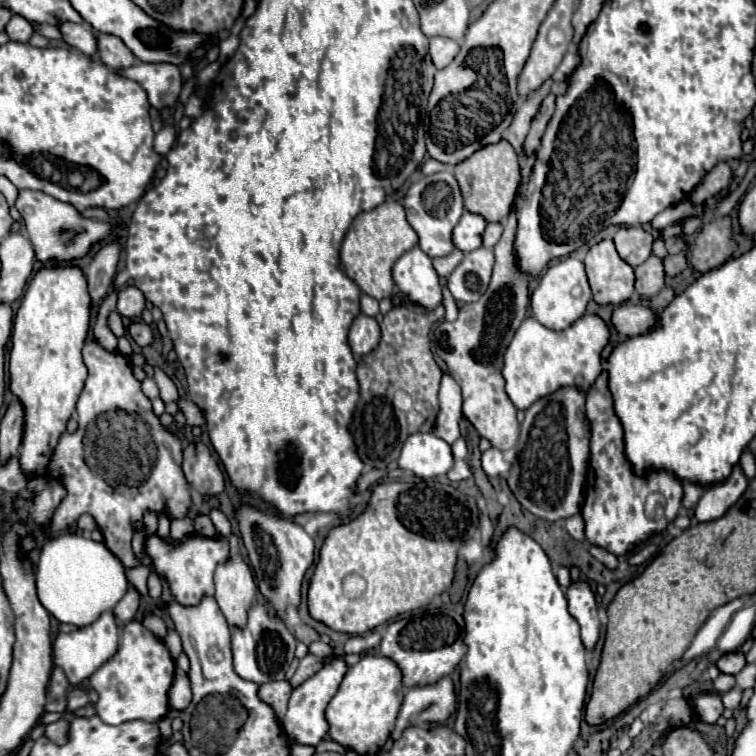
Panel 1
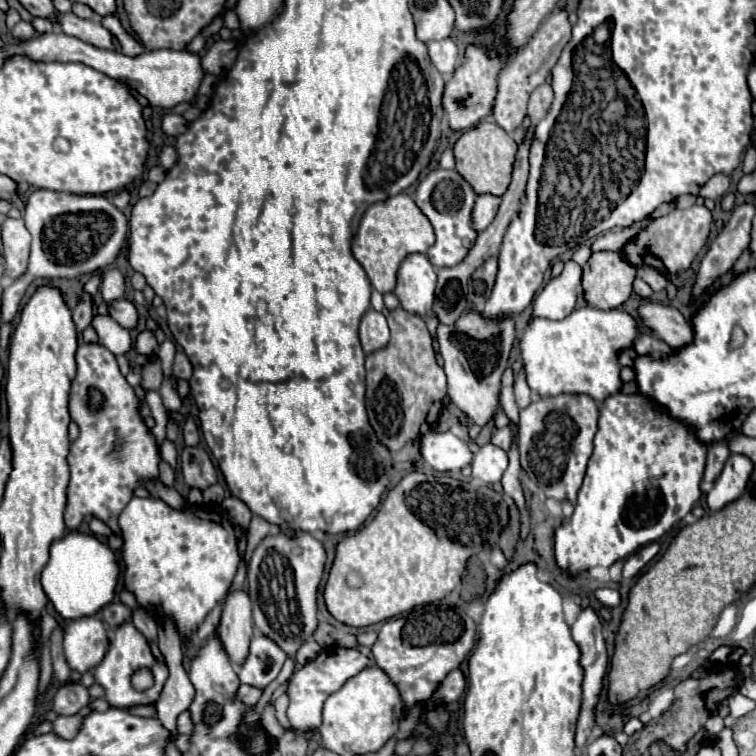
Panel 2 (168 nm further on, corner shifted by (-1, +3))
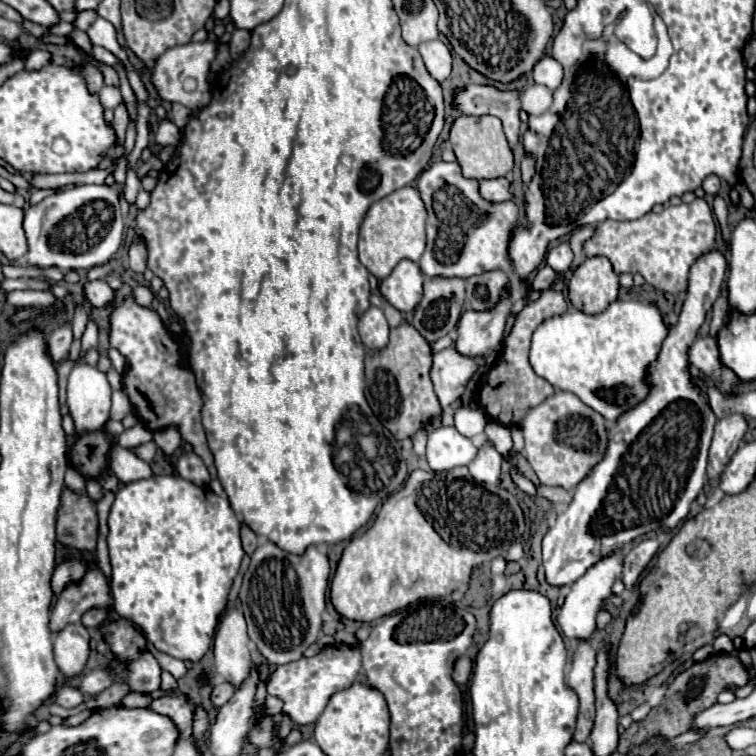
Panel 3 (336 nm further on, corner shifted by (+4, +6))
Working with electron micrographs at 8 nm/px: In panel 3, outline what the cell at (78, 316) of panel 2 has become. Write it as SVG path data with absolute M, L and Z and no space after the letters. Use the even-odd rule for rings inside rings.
M62 325L52 331L52 335L46 339L48 343L48 357L52 359L54 365L64 361L68 357L70 345L72 345L72 329L70 325Z

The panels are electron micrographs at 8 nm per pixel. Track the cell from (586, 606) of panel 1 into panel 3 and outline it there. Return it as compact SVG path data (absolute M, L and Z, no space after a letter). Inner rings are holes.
M588 641L578 643L568 671L568 687L580 699L578 723L574 731L576 741L586 741L594 727L594 665L596 651L590 647Z

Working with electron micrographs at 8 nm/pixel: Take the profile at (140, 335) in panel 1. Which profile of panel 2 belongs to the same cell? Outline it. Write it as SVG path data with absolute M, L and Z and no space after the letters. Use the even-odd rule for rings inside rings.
M115 300L109 304L109 316L121 324L125 330L133 330L137 328L137 320L139 320L139 314L137 314L137 308L129 302L129 300Z

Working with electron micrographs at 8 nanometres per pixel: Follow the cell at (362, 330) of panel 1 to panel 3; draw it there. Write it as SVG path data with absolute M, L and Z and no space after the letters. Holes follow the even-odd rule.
M370 307L358 321L358 331L362 337L362 343L368 349L384 349L388 345L388 323L378 307Z

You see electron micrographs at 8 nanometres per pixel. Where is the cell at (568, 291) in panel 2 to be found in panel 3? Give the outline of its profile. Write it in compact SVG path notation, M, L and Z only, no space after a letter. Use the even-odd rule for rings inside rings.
M558 243L556 247L552 247L546 255L546 263L556 269L556 271L564 271L570 267L572 263L572 249L568 243Z

